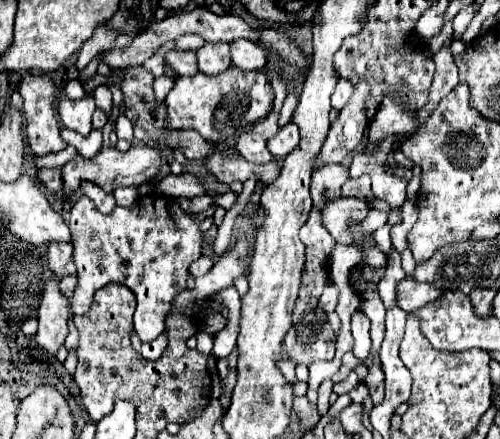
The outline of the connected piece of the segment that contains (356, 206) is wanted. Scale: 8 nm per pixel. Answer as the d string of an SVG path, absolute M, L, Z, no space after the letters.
M338 198L328 202L322 208L322 222L332 232L336 242L352 244L350 224L364 220L370 212L370 206L358 198Z

